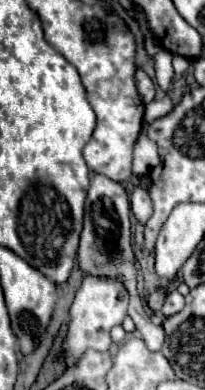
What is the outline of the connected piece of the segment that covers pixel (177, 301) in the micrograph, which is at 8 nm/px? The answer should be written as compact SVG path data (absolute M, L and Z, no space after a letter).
M171 290L171 292L167 292L167 296L165 296L161 314L165 314L165 318L167 318L167 316L173 316L173 314L181 312L183 306L185 306L185 298L183 298L177 290Z

